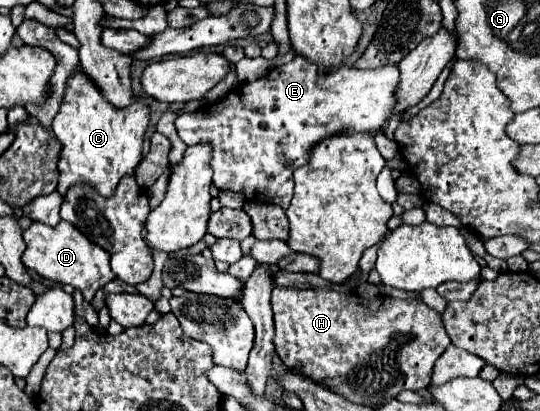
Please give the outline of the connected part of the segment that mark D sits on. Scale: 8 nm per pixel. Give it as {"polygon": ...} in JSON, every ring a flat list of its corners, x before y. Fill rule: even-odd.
{"polygon":[[33,221,33,225,23,231,23,239,27,243,27,249,23,253,23,263,27,269,59,285,65,285,65,283,73,285,83,293,87,301,95,297,97,289,117,279,117,275,111,271,111,265,109,265,109,251,89,241,85,235,81,235,77,227,73,227,67,221,61,221,57,227,49,227,45,223]]}

